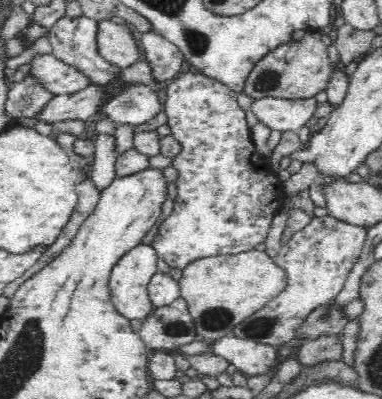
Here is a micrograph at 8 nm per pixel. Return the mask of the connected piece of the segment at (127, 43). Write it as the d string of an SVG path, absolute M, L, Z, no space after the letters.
M110 19L98 21L96 44L101 56L120 67L139 61L137 42L127 24L118 24Z

